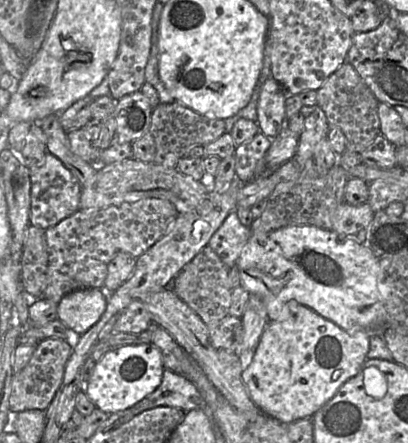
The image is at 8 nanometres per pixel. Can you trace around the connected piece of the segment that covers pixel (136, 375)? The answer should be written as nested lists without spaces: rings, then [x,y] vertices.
[[[152,343],[124,345],[107,352],[96,364],[84,389],[97,409],[113,414],[132,407],[161,384],[164,366],[159,349]]]

